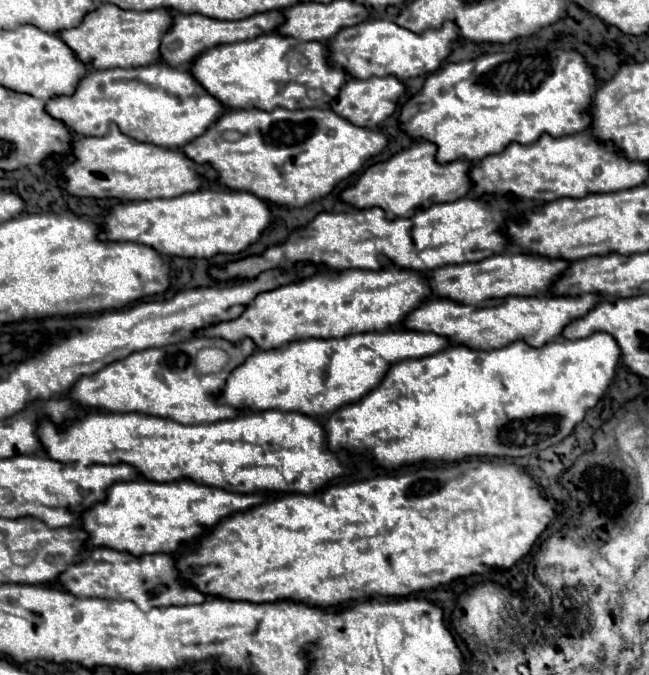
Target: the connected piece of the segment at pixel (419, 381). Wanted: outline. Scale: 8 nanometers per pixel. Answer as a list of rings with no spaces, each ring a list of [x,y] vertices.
[[[596,332],[596,334],[582,338],[582,340],[566,340],[566,338],[554,340],[554,342],[544,344],[542,348],[532,348],[524,340],[516,340],[504,348],[494,348],[494,350],[472,350],[472,348],[462,346],[462,344],[452,344],[446,350],[436,352],[432,356],[418,358],[418,360],[402,360],[402,362],[394,364],[390,368],[390,372],[384,376],[384,380],[374,390],[370,390],[364,398],[360,398],[358,402],[352,402],[352,404],[336,410],[334,414],[330,414],[326,420],[328,444],[330,444],[330,450],[334,450],[334,452],[342,450],[342,448],[348,452],[354,452],[354,454],[368,452],[374,456],[374,460],[380,466],[384,466],[388,470],[398,468],[402,464],[414,464],[414,462],[424,462],[424,460],[428,460],[428,462],[434,462],[434,460],[456,462],[456,460],[462,460],[468,456],[510,456],[510,458],[528,456],[528,454],[532,454],[532,446],[534,446],[534,452],[546,450],[546,448],[562,442],[566,436],[572,434],[576,424],[584,420],[586,412],[590,408],[594,408],[604,398],[606,390],[610,388],[610,384],[616,376],[618,362],[620,362],[618,342],[606,332]]]

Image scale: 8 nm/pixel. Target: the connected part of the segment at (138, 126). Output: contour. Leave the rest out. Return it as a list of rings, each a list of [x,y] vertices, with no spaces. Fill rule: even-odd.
[[[154,62],[154,64],[144,66],[144,68],[92,70],[92,72],[88,72],[88,76],[80,82],[80,86],[78,86],[78,90],[76,90],[74,96],[58,96],[58,98],[48,100],[48,102],[46,102],[46,112],[48,112],[50,116],[54,116],[56,120],[62,120],[62,122],[64,122],[74,134],[78,134],[78,136],[106,136],[106,134],[110,132],[110,126],[118,126],[118,130],[120,130],[122,134],[126,134],[126,136],[130,136],[130,138],[134,138],[134,140],[146,140],[146,142],[150,142],[150,144],[162,144],[162,146],[166,146],[166,148],[182,148],[182,146],[190,144],[192,140],[196,140],[198,136],[202,136],[202,134],[226,112],[226,108],[224,108],[212,94],[208,94],[208,92],[202,88],[202,84],[192,76],[190,70],[186,70],[186,68],[174,68],[174,66],[168,66],[168,64],[164,64],[164,62]]]

